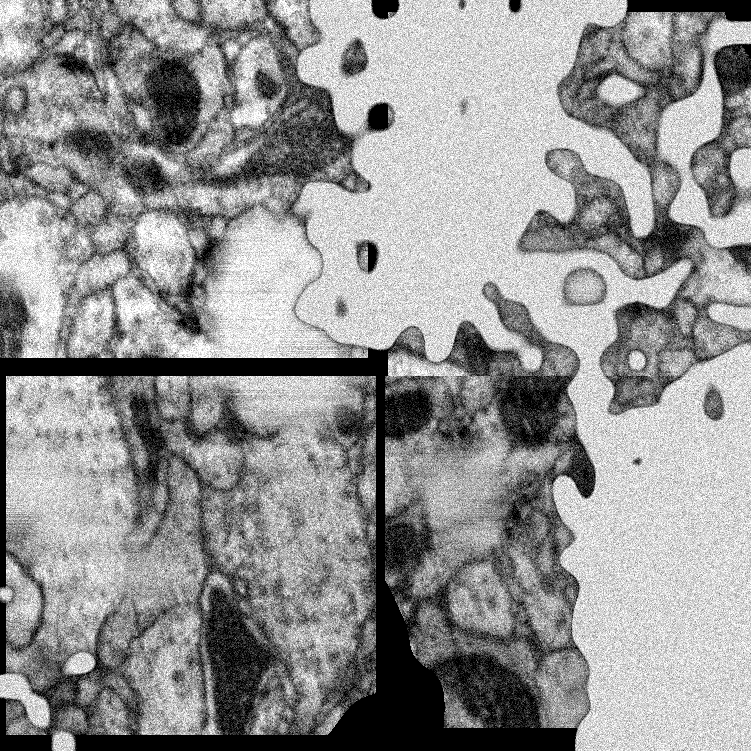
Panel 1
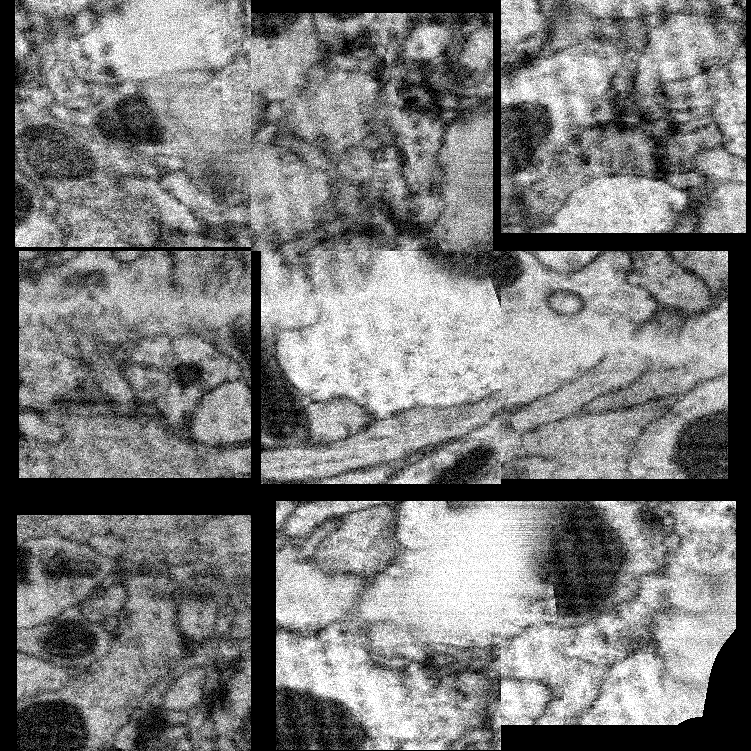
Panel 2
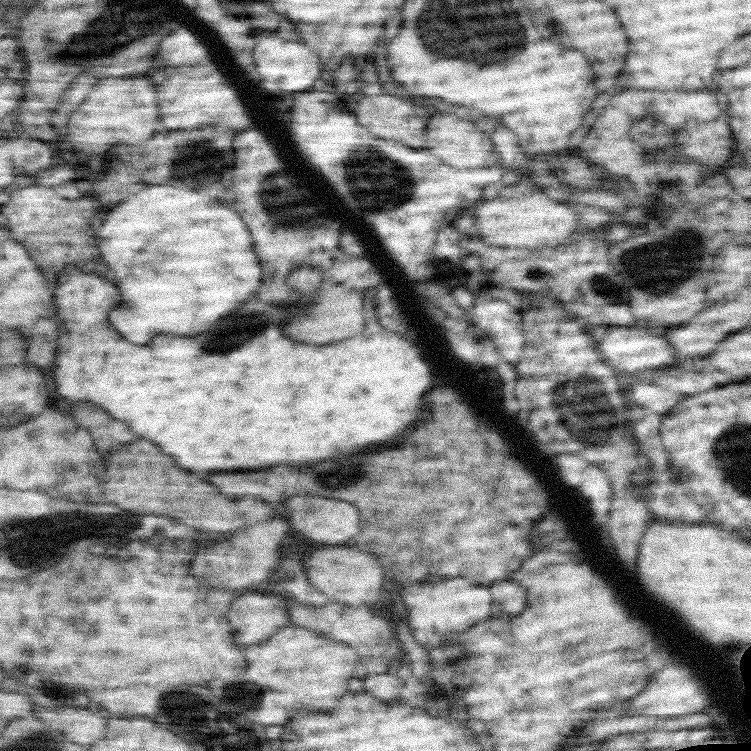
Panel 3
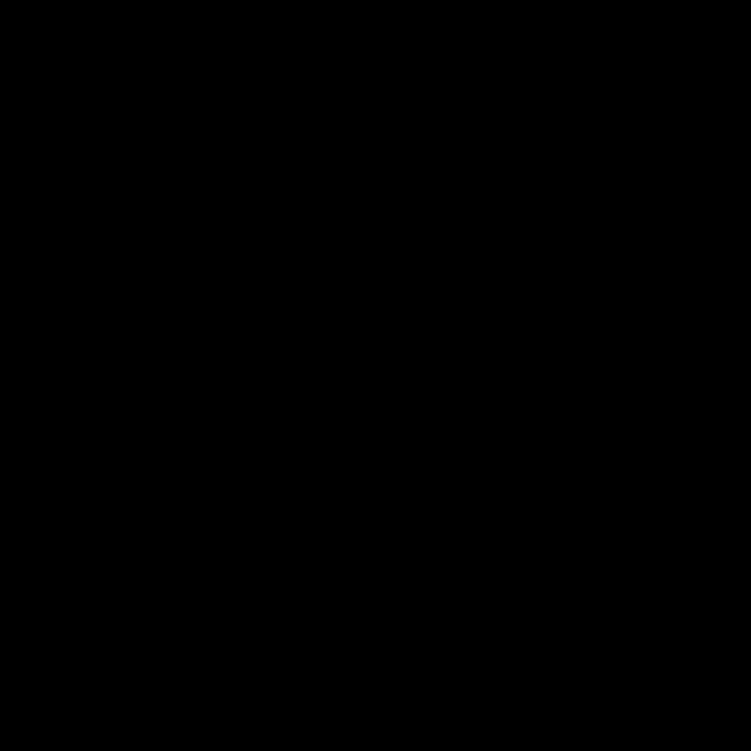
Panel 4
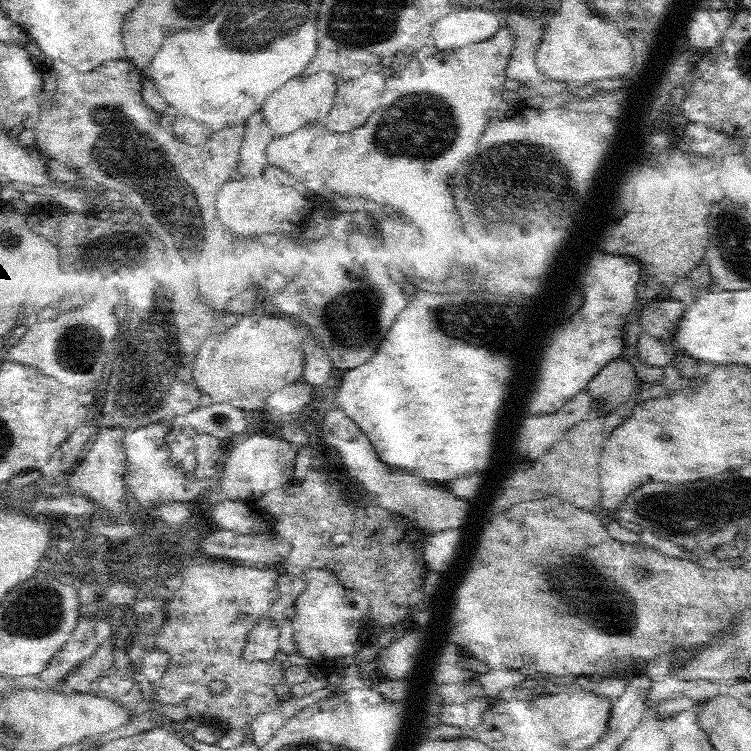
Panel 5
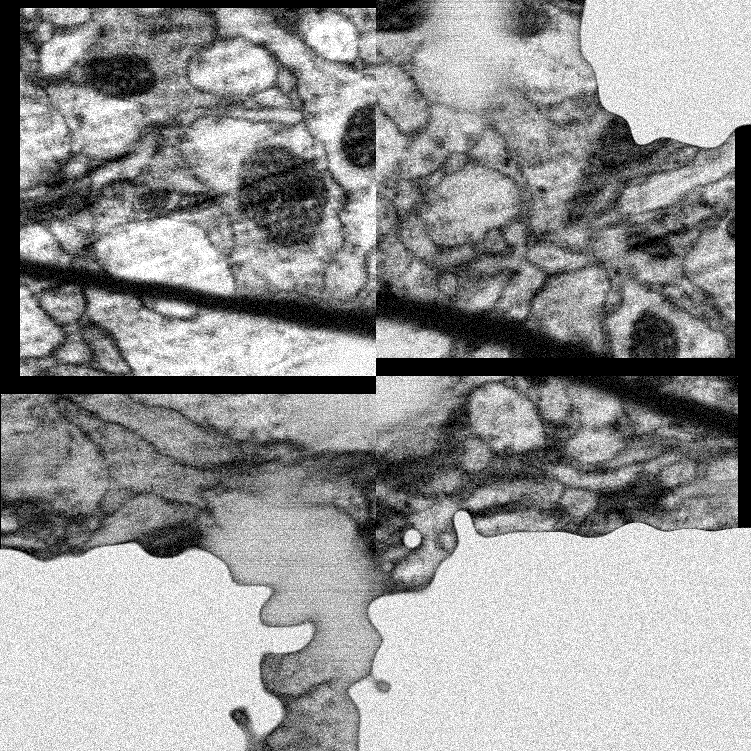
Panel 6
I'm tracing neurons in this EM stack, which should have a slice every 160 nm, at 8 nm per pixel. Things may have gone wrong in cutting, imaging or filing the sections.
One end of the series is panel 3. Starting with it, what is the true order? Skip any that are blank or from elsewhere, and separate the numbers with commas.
3, 1, 5, 6, 2

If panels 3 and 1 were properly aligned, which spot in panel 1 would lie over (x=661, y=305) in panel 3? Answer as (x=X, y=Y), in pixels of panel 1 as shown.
(x=216, y=87)

